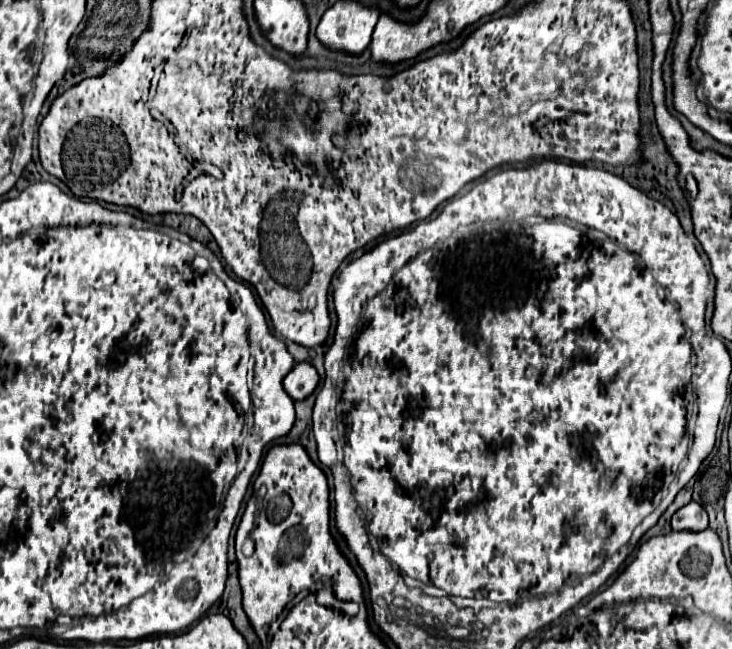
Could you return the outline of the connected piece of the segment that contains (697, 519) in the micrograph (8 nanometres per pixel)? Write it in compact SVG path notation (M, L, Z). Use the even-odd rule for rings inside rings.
M690 502L672 516L672 530L706 530L708 514L698 502Z

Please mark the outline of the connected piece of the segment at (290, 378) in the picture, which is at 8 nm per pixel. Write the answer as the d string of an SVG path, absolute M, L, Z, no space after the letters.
M298 362L290 374L284 378L284 390L294 398L294 400L304 400L308 398L320 382L320 376L316 368L310 362Z

